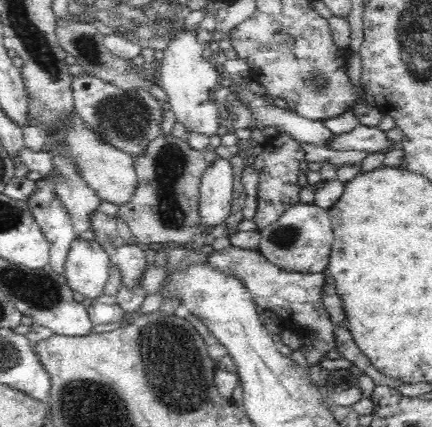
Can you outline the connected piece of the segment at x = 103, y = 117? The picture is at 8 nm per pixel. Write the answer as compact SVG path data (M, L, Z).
M82 74L76 75L72 82L75 113L80 116L101 140L118 150L128 153L134 159L144 156L148 145L162 136L163 106L149 90L143 88L122 88L114 83L106 84L102 79Z

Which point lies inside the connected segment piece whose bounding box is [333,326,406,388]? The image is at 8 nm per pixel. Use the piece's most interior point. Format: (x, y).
(348, 350)

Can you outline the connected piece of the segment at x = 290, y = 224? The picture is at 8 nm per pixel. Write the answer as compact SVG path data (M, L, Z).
M292 204L288 210L272 225L266 226L260 232L258 250L273 265L282 270L295 273L322 273L327 270L331 255L334 231L331 216L315 204Z

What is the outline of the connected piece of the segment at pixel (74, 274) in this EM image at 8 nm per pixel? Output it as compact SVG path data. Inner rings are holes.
M76 237L67 254L64 276L73 291L94 300L103 294L110 264L110 257L100 244Z

